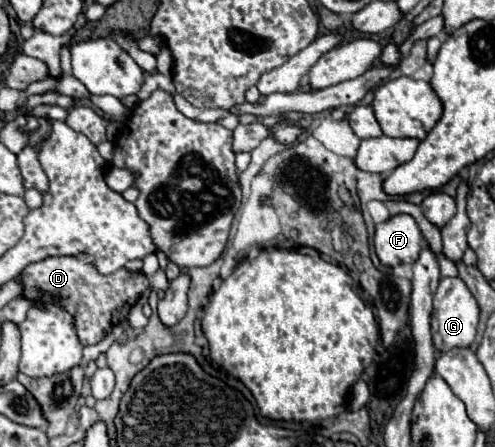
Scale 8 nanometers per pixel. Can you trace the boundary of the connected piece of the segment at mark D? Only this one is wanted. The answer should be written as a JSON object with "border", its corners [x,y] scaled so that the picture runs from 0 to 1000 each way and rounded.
{"border":[[[115,573],[59,591],[42,609],[46,662],[63,671],[95,671],[119,680],[152,716],[152,738],[168,774],[204,765],[244,716],[257,711],[281,662],[301,644],[289,609],[261,609],[253,600],[204,617],[188,595],[184,573]]]}

